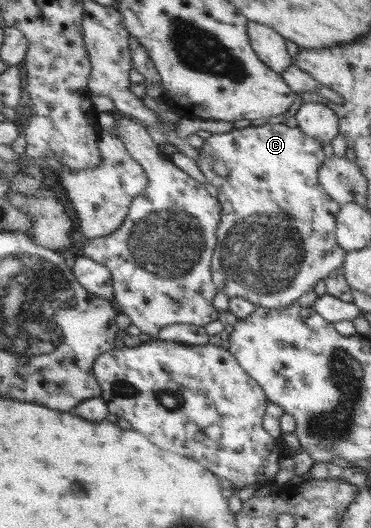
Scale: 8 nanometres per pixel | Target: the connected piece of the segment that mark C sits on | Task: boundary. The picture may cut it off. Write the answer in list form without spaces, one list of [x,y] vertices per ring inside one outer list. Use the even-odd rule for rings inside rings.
[[[265,123],[258,126],[249,125],[241,129],[232,127],[228,132],[210,134],[209,137],[203,140],[202,146],[196,149],[196,151],[198,151],[198,162],[195,162],[195,165],[205,177],[205,181],[210,183],[212,187],[216,187],[216,200],[220,203],[222,209],[222,215],[219,217],[219,223],[215,232],[215,239],[218,244],[215,246],[214,252],[212,253],[210,264],[211,281],[216,285],[216,289],[220,289],[220,291],[224,292],[228,297],[242,297],[255,306],[278,309],[290,305],[302,294],[312,290],[318,280],[322,278],[326,279],[327,276],[341,267],[345,252],[336,244],[334,234],[335,216],[339,206],[336,201],[333,201],[332,198],[322,190],[317,180],[318,167],[320,167],[320,163],[325,159],[324,153],[322,153],[322,145],[320,145],[318,141],[314,141],[312,137],[306,137],[304,133],[300,133],[298,127],[288,127],[284,123]],[[212,158],[218,158],[218,160],[224,162],[226,168],[228,168],[228,175],[221,181],[210,171]]]

